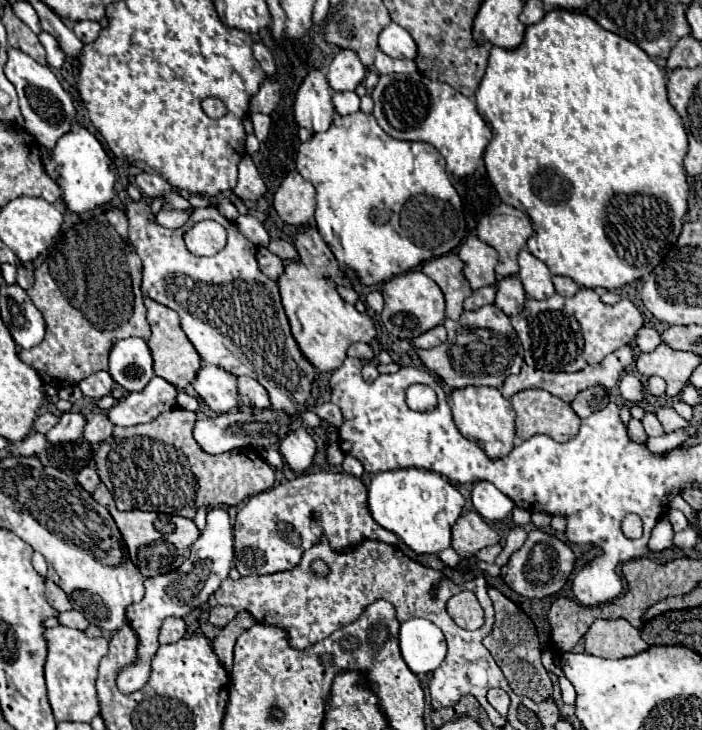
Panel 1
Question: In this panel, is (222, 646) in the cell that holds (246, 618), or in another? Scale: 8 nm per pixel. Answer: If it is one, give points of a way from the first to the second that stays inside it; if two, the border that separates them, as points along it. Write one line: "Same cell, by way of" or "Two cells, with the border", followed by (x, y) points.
Same cell, by way of (231, 632)

